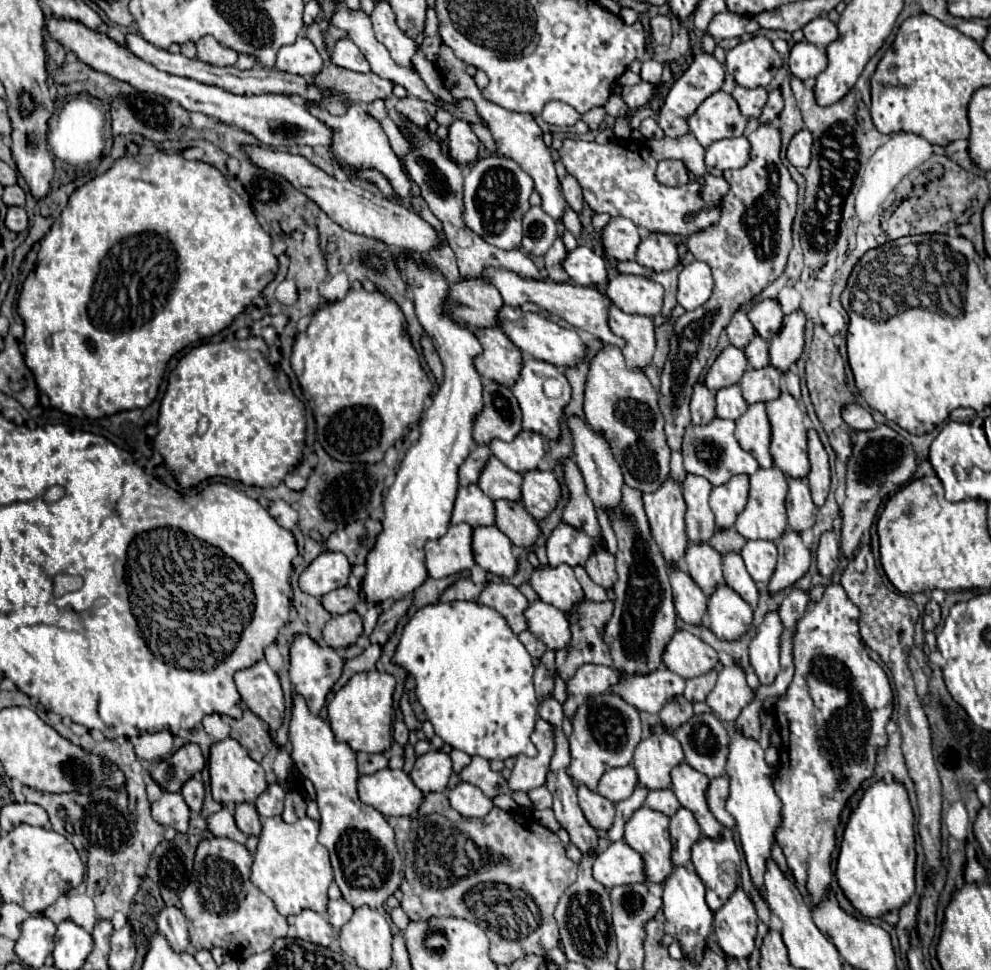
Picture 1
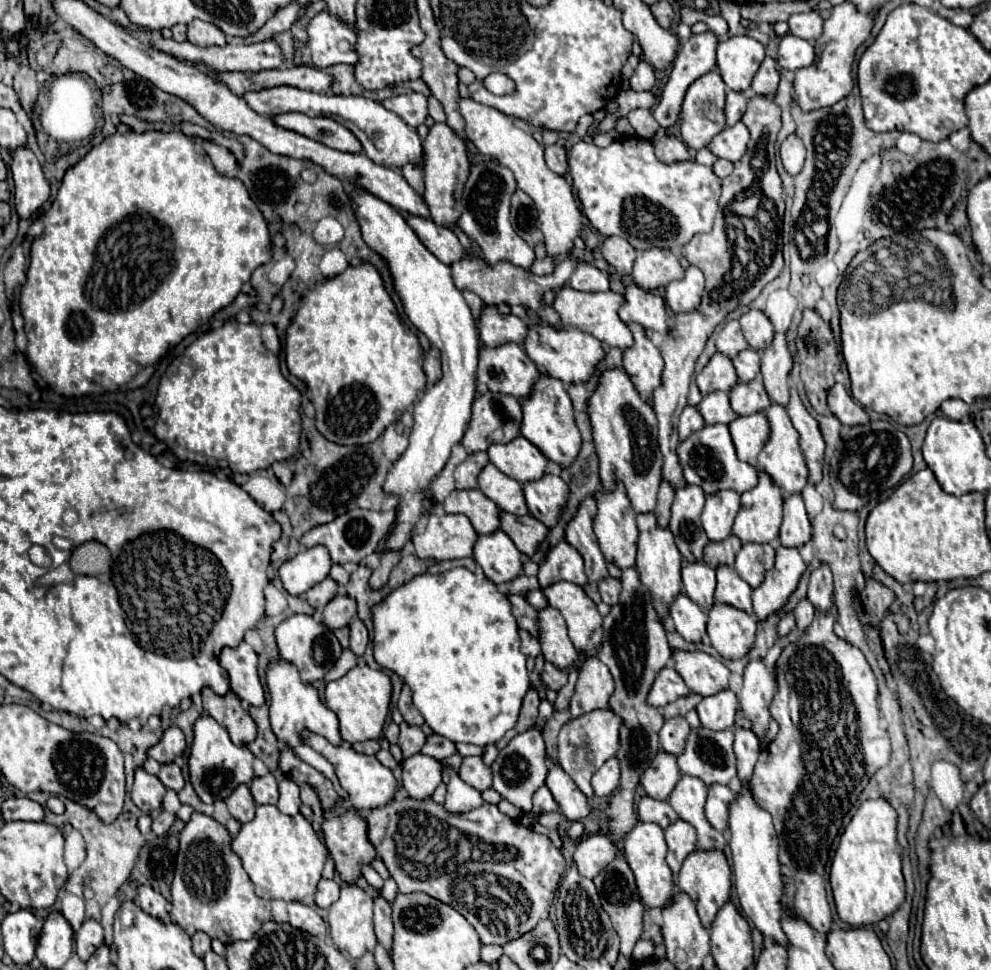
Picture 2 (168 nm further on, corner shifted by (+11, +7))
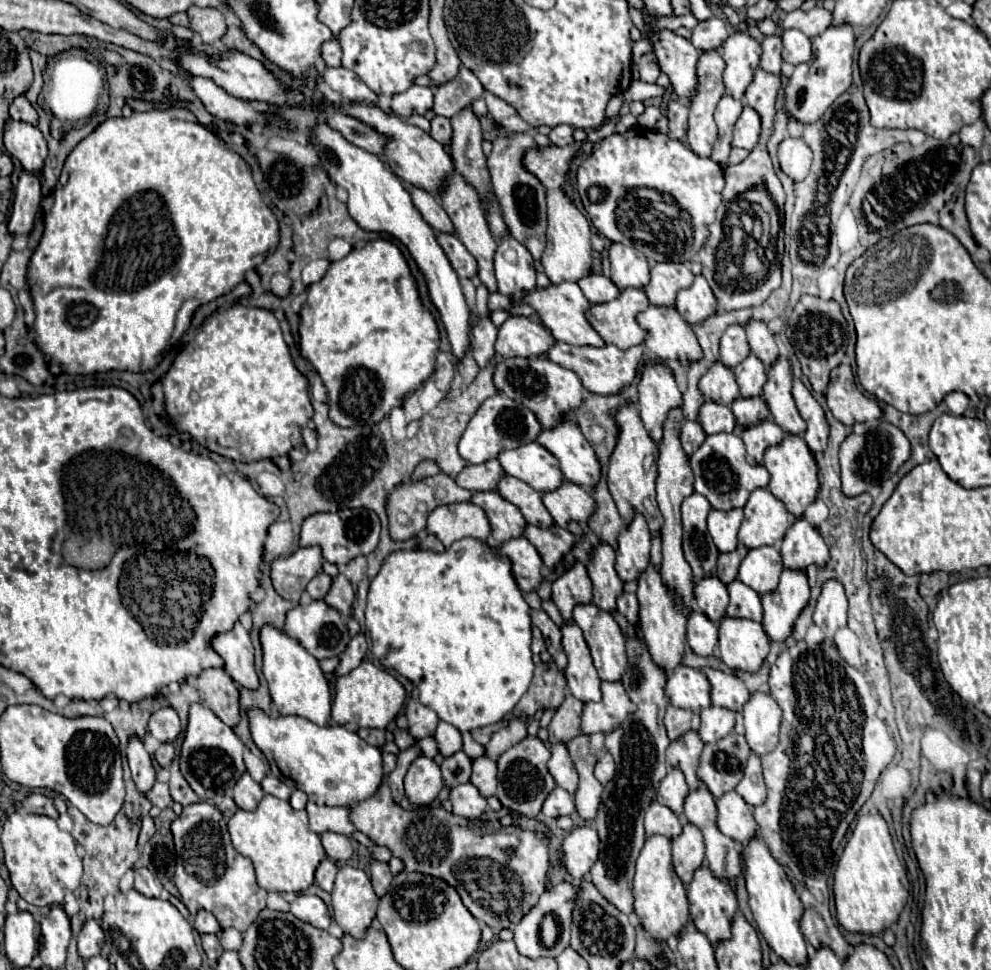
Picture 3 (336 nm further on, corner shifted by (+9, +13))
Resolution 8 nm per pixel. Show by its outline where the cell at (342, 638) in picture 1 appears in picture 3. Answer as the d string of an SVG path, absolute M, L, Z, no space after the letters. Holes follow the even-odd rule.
M337 575L333 579L329 593L325 595L325 603L333 605L333 609L337 609L343 617L349 617L353 601L355 601L355 591L351 583L345 579L345 575Z

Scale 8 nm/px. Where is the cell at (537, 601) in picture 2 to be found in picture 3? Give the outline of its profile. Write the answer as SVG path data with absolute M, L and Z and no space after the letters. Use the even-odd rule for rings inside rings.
M545 599L543 603L541 603L541 607L545 609L545 613L561 627L563 625L563 617L561 617L561 613L559 613L559 609L557 609L557 605L551 601L551 599Z

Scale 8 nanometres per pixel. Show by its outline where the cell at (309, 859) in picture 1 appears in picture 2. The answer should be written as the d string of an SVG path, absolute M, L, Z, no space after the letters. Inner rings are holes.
M259 805L255 819L241 825L231 847L241 857L243 867L255 885L255 893L261 899L303 901L305 897L311 897L317 891L327 859L327 847L315 835L311 823L301 813L297 817L287 817L275 805Z

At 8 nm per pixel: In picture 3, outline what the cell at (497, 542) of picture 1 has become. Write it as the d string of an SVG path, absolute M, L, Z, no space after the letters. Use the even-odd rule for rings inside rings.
M513 537L513 541L505 541L495 547L497 553L509 557L511 573L515 583L523 593L535 591L541 581L541 557L537 549L525 537Z

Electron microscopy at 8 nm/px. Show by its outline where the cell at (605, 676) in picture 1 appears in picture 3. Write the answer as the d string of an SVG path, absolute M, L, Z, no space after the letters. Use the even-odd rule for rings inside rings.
M603 681L601 683L603 699L593 703L585 703L581 711L581 731L583 733L609 733L613 731L633 709L635 705L629 701L623 685L619 681Z

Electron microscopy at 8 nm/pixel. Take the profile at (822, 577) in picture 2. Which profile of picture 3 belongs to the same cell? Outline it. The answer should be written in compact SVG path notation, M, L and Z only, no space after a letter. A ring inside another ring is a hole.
M823 581L813 621L825 631L827 639L833 639L835 631L847 623L847 597L839 581Z

